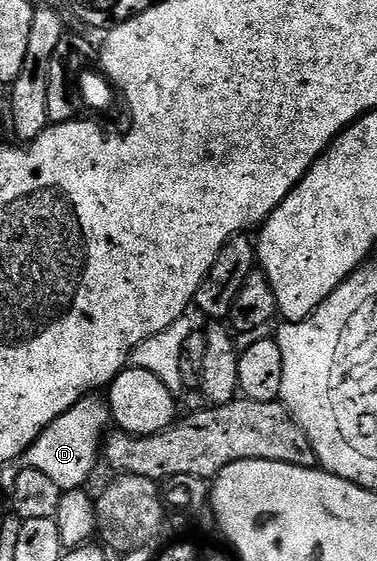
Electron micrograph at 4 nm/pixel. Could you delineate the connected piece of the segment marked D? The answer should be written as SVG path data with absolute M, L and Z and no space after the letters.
M92 393L76 401L61 417L57 417L33 441L33 445L21 456L23 467L37 469L45 477L53 477L63 491L78 491L86 488L87 478L95 471L95 462L100 462L105 436L112 426L111 407L106 398Z

